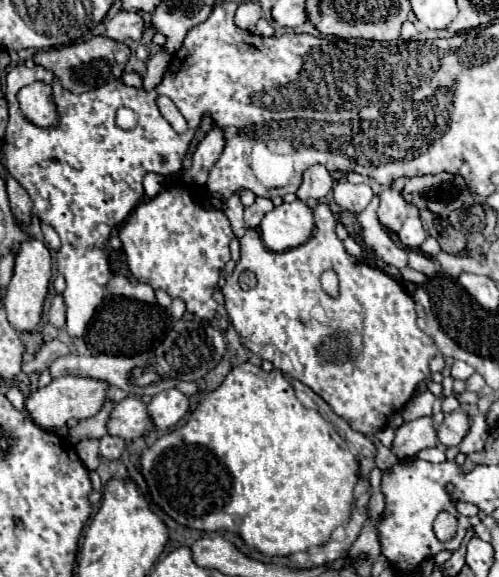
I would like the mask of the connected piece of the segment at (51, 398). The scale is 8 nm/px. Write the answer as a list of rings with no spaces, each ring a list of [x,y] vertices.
[[[62,376],[52,380],[50,386],[38,388],[36,392],[26,398],[26,408],[30,412],[30,418],[40,424],[46,430],[66,426],[68,420],[84,420],[92,418],[100,412],[104,402],[108,400],[108,384],[100,382],[96,378],[82,378],[82,376]]]

